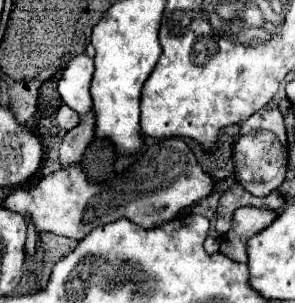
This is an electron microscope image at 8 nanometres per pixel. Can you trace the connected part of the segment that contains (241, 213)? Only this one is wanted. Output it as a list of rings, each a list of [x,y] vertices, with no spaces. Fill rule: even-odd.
[[[238,208],[234,214],[234,222],[228,230],[228,234],[220,242],[220,252],[228,256],[234,262],[246,262],[246,242],[250,236],[264,230],[272,220],[276,218],[276,212],[264,210],[264,208]]]

